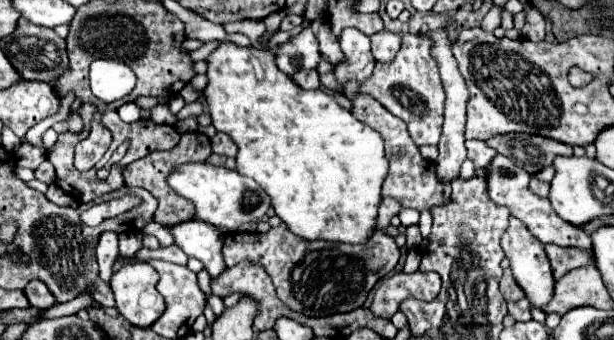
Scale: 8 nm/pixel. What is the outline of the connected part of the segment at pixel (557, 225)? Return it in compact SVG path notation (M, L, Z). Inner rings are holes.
M498 154L490 168L488 168L488 194L490 198L500 204L500 206L508 206L510 208L510 214L516 216L518 220L522 220L528 230L544 244L558 244L558 246L566 246L566 248L580 248L580 250L586 250L590 256L592 256L592 262L594 262L594 252L590 250L590 236L582 230L582 228L576 228L576 226L570 226L568 222L564 222L562 218L558 218L558 214L554 214L552 206L550 206L550 200L548 198L540 198L536 196L530 188L528 188L528 182L530 182L530 174L516 166L510 158Z

